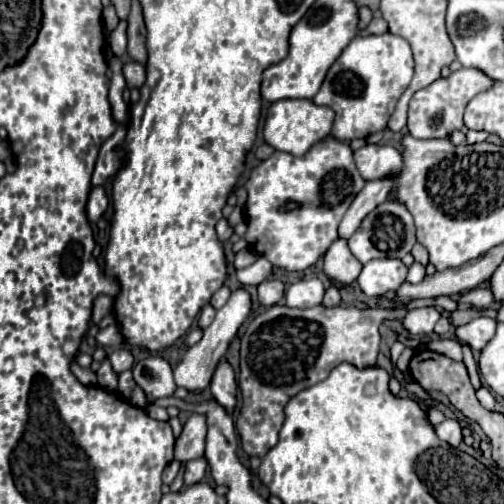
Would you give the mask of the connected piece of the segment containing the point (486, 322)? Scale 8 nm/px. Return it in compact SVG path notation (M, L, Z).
M484 316L456 328L458 340L468 344L472 350L482 350L494 338L494 332L496 332L496 320Z

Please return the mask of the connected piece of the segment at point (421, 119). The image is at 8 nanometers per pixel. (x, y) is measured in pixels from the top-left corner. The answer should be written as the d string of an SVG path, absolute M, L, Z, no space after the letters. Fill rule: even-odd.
M460 68L456 72L452 72L448 78L438 78L432 84L428 84L426 88L420 88L408 106L408 132L414 138L448 138L454 130L462 130L464 128L464 110L468 106L468 102L480 94L490 90L494 84L494 80L490 76L486 76L482 70L476 68Z

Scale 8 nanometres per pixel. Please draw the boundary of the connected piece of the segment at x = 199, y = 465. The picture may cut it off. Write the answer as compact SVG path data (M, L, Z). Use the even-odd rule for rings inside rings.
M198 458L198 460L190 460L186 462L186 472L184 472L184 484L186 486L192 486L192 484L198 484L204 474L206 474L206 458Z

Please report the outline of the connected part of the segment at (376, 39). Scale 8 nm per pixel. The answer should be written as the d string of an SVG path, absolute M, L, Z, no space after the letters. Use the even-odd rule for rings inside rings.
M384 32L380 36L356 36L338 60L330 66L322 88L312 98L316 104L328 106L336 112L332 136L338 140L368 138L386 128L400 94L408 88L414 72L410 44L396 34Z

